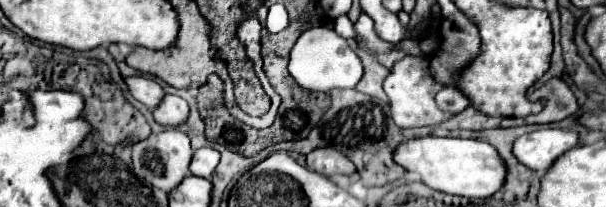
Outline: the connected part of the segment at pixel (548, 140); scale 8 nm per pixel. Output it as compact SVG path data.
M539 129L521 135L513 145L513 153L527 167L539 173L547 173L563 153L567 153L577 145L579 145L579 133L575 131Z

